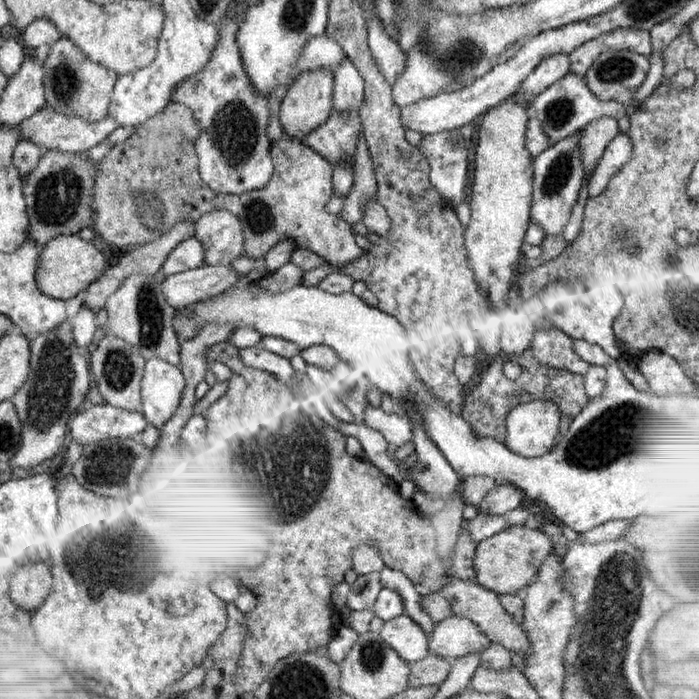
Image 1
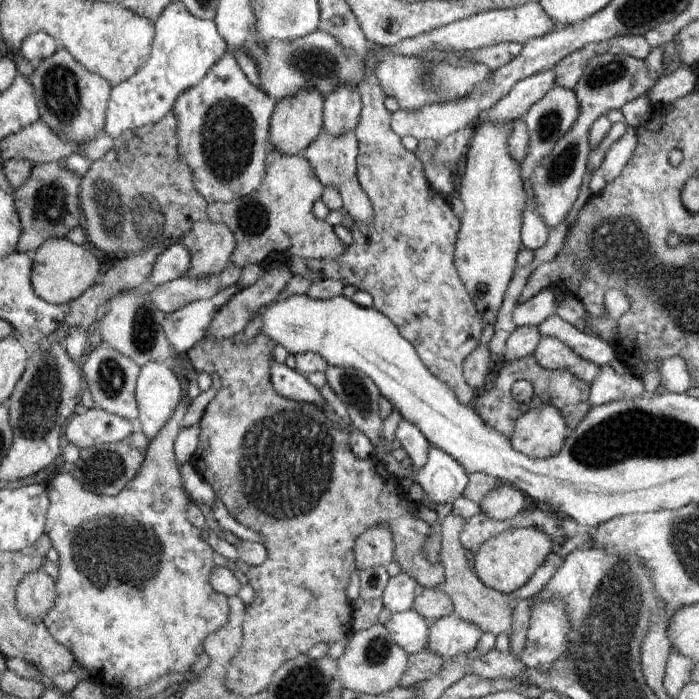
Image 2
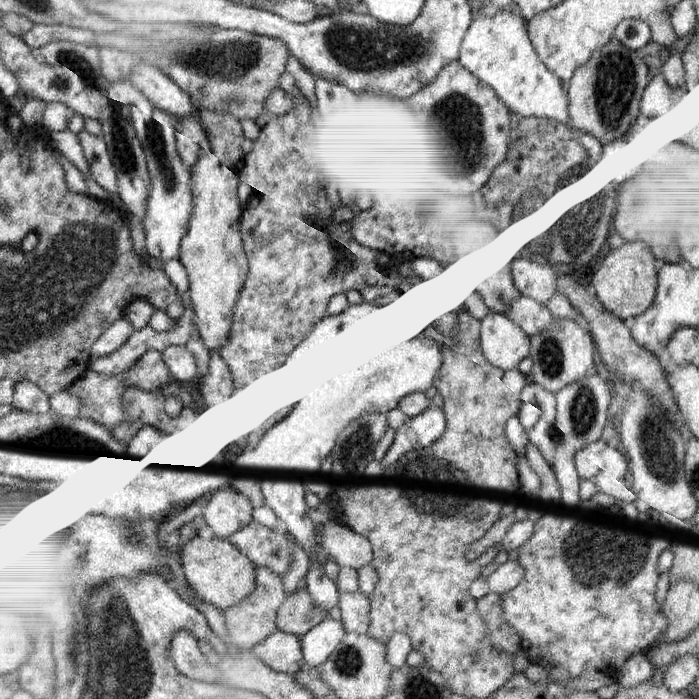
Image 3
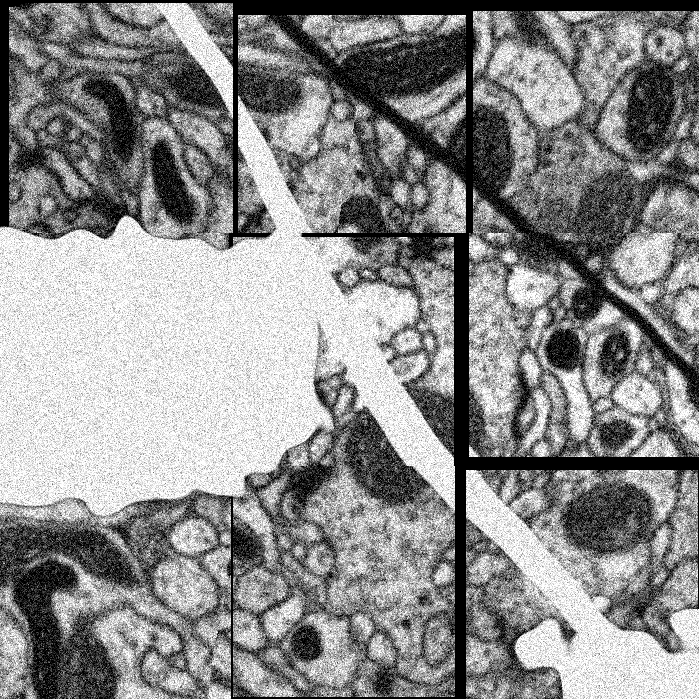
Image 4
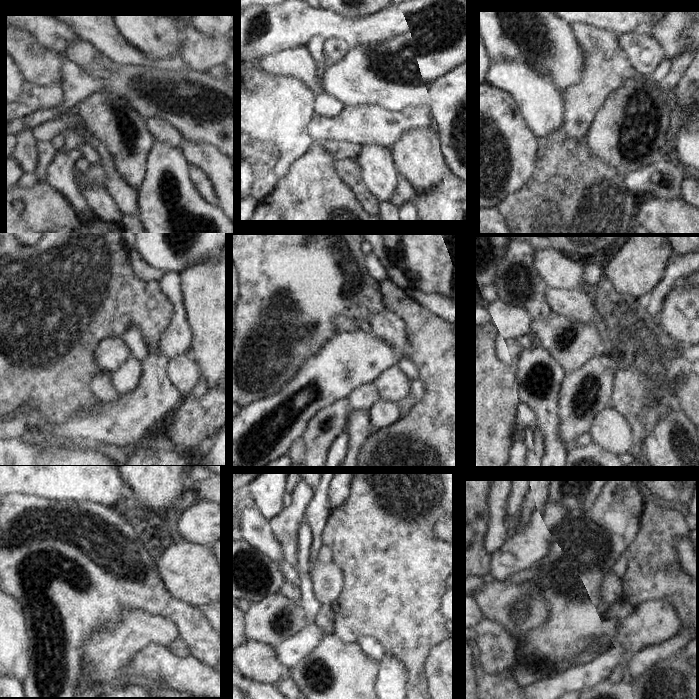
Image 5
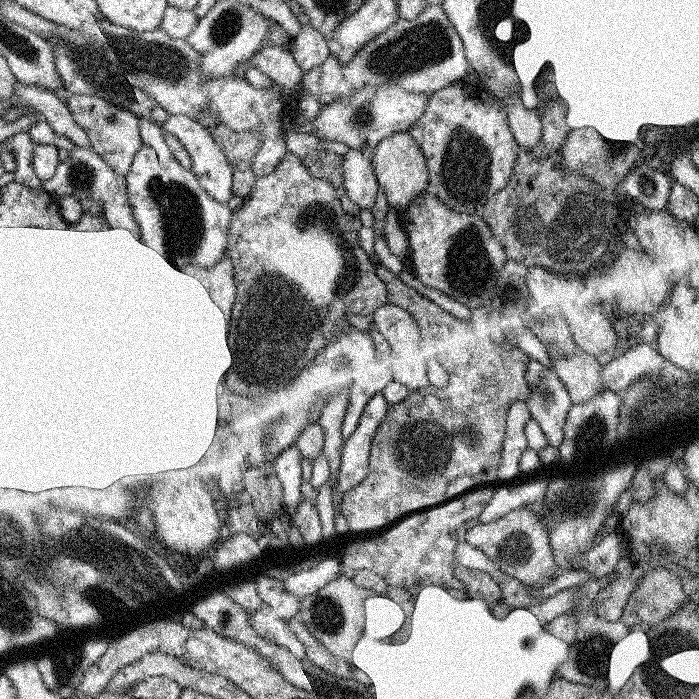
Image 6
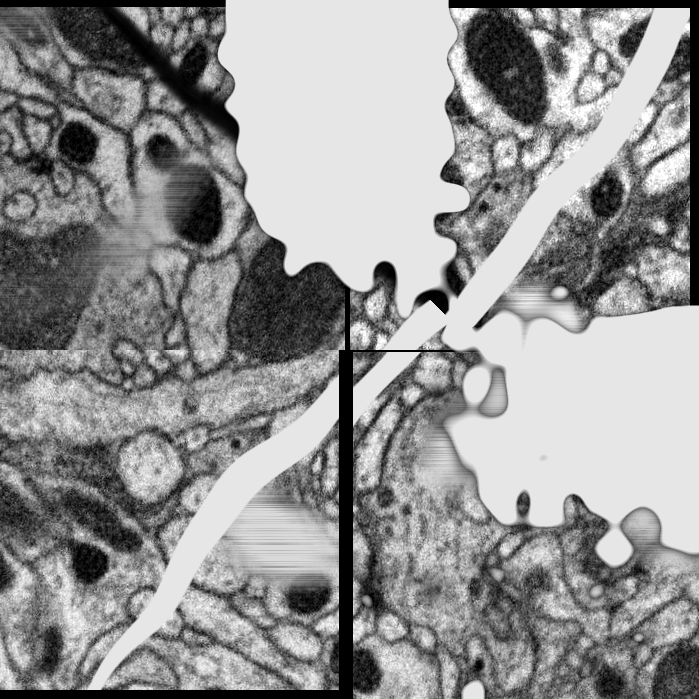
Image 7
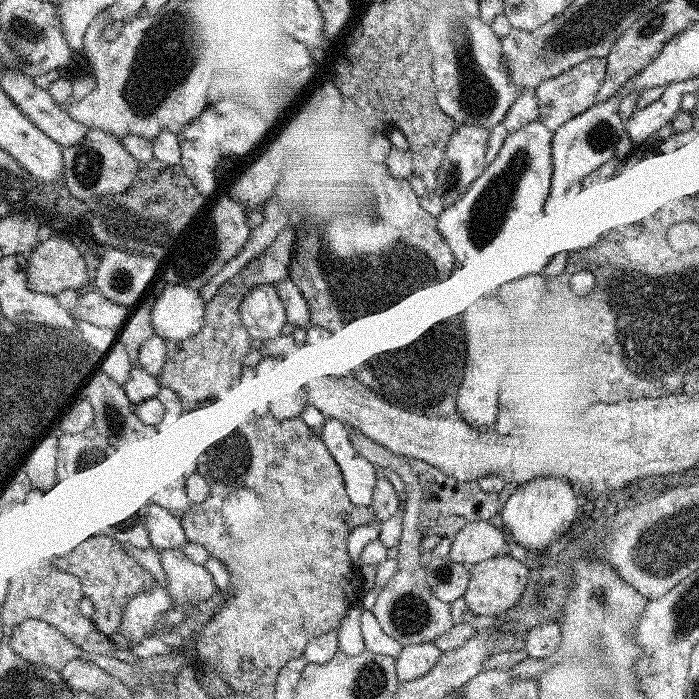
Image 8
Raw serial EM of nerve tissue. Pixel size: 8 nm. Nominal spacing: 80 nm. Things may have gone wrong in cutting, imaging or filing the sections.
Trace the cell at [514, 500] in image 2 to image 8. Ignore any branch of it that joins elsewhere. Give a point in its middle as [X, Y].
[477, 542]

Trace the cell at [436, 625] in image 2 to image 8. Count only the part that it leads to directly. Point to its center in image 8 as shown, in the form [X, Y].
[415, 662]

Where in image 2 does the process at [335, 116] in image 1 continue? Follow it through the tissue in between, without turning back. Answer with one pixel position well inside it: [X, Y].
[333, 159]

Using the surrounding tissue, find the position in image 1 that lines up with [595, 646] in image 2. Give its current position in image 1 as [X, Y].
[589, 649]

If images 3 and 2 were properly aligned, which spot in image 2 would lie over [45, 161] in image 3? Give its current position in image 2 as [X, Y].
[654, 153]

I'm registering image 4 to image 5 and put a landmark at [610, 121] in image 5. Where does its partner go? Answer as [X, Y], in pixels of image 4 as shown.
[618, 120]

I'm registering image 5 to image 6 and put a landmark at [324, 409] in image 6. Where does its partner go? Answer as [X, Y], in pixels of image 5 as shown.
[310, 430]

